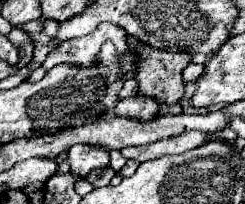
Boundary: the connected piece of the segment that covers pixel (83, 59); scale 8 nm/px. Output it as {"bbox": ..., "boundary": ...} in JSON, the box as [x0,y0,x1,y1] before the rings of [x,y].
{"bbox":[42,22,136,70],"boundary":[[[104,22],[94,32],[90,32],[88,36],[72,38],[72,40],[66,40],[66,42],[58,44],[54,50],[50,50],[42,68],[50,70],[58,64],[72,64],[72,66],[84,66],[84,68],[96,66],[100,46],[106,40],[114,42],[118,56],[134,56],[136,54],[136,50],[130,48],[130,44],[128,44],[126,30],[116,26],[116,24]]]}

